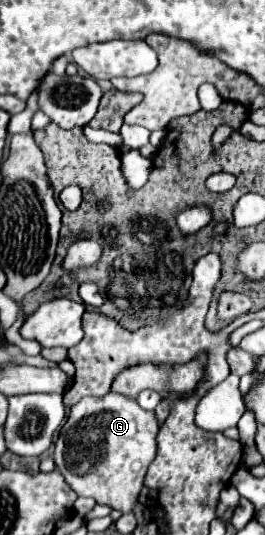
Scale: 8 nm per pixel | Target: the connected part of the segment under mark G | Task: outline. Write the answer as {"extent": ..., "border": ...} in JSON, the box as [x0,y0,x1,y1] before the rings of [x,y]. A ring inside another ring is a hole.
{"extent":[54,392,156,512],"border":[[[114,392],[102,398],[82,398],[72,406],[60,430],[54,444],[54,462],[78,496],[90,496],[98,504],[130,512],[144,486],[146,468],[156,454],[156,432],[156,414],[140,408],[134,398]]]}

